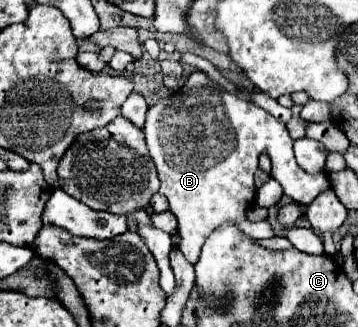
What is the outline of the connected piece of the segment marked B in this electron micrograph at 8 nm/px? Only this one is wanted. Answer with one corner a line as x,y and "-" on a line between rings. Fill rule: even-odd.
196,71
188,77
186,85
176,91
172,97
158,101
154,107
148,109
146,115
146,125
144,125
144,135
146,135
146,145
150,151
150,157
158,169
160,175
160,193
168,197
170,201
170,211
178,219
178,235
182,237
180,241
180,251
190,263
196,263
200,257
201,248
214,229
218,229
224,223
236,225
240,231
244,231
250,237
274,237
274,231
270,224
264,220
263,224
256,224
246,219
246,209
252,205
255,199
256,188
254,185
254,173
258,169
258,157
262,153
270,153
272,162
272,173
283,188
283,192
292,201
301,205
310,205
322,191
330,187
328,175
324,173
306,173
300,169
300,165
294,159
292,153
292,141
290,135
278,119
274,119
268,111
262,107
254,105
252,101
244,97
236,97
226,93
218,83
210,81
202,71

